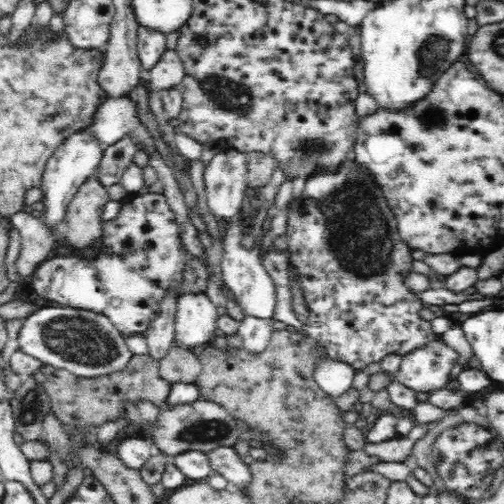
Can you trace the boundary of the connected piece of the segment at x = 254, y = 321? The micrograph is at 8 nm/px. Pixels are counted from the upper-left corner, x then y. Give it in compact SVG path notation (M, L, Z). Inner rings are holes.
M244 313L244 318L238 322L238 334L244 339L244 348L251 352L262 352L272 336L275 319L259 318Z

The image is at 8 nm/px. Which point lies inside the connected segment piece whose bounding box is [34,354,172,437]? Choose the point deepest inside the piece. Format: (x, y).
(82, 404)

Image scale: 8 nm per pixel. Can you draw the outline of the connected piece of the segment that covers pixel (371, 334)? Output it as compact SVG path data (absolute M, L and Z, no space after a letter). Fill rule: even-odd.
M356 159L354 162L342 161L335 169L326 169L322 167L312 174L308 175L304 190L300 192L300 195L292 199L292 202L288 204L288 220L286 220L286 232L288 237L288 248L286 255L289 258L289 263L293 272L295 272L295 278L299 282L299 290L304 300L304 305L308 309L308 320L304 322L304 326L298 326L302 332L307 335L313 336L325 346L329 356L332 360L345 362L350 364L357 370L364 370L368 364L372 362L380 362L385 357L392 354L396 354L400 357L406 357L408 354L414 353L419 349L426 349L434 342L440 341L441 335L436 334L432 330L432 326L428 320L424 320L420 316L420 310L424 308L424 302L420 300L420 294L418 292L412 292L408 286L406 286L406 278L408 274L412 274L412 262L414 262L414 248L410 247L406 243L406 239L400 235L400 229L398 229L398 221L396 221L396 213L394 209L388 205L388 197L384 195L384 187L380 183L376 182L374 175L368 171L368 167L364 167L362 163L358 163Z

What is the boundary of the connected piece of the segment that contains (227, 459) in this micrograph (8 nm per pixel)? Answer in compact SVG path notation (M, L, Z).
M219 447L206 453L212 473L218 472L226 478L229 487L237 490L248 485L251 474L248 463L240 459L240 456L231 447Z

